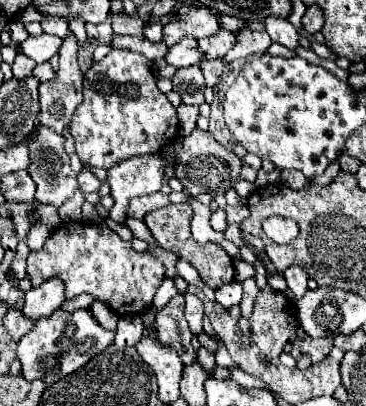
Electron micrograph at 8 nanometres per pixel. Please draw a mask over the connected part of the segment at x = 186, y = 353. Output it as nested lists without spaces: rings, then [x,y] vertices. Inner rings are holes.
[[[176,295],[160,313],[156,315],[156,327],[158,327],[158,343],[164,347],[172,347],[184,365],[194,363],[196,351],[192,347],[192,333],[188,329],[186,317],[184,317],[184,295]]]

